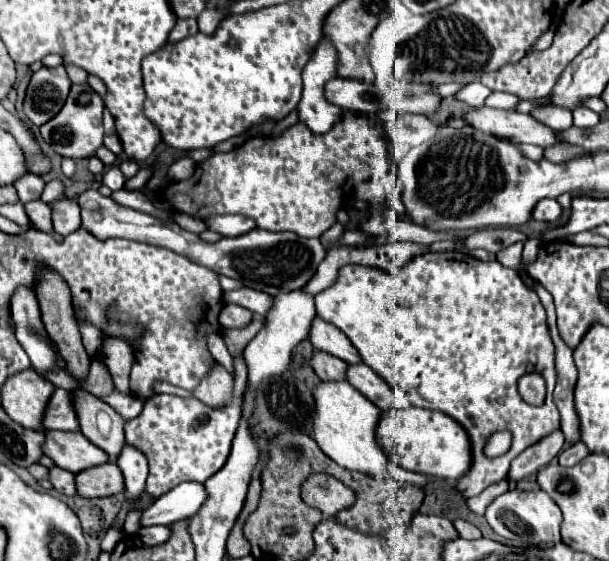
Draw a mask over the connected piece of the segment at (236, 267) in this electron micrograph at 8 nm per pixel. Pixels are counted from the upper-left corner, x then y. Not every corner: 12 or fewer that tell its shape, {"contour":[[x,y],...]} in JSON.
{"contour":[[83,191],[83,229],[167,247],[281,295],[325,259],[319,239],[253,229],[215,243]]}

